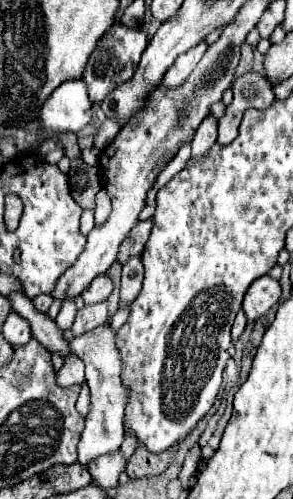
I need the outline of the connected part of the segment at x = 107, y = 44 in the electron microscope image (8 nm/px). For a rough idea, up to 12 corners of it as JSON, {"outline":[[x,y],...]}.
{"outline":[[113,24],[83,82],[101,102],[129,80],[147,46],[143,26]]}

